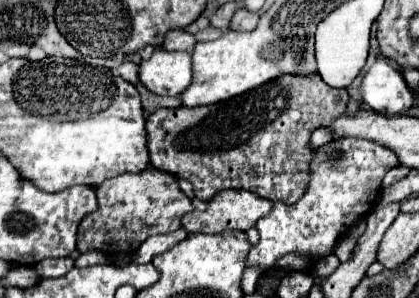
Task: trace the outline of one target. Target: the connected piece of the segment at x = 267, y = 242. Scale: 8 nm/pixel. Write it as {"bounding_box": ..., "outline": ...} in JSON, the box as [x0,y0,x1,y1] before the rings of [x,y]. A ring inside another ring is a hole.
{"bounding_box":[247,137,399,269],"outline":[[[341,137],[319,147],[311,161],[309,189],[299,203],[273,203],[273,211],[259,219],[257,231],[261,241],[249,251],[247,267],[271,269],[279,257],[291,251],[303,253],[313,261],[329,255],[335,241],[341,239],[357,221],[365,219],[367,213],[371,213],[385,173],[397,165],[399,159],[391,149],[367,139]]]}

